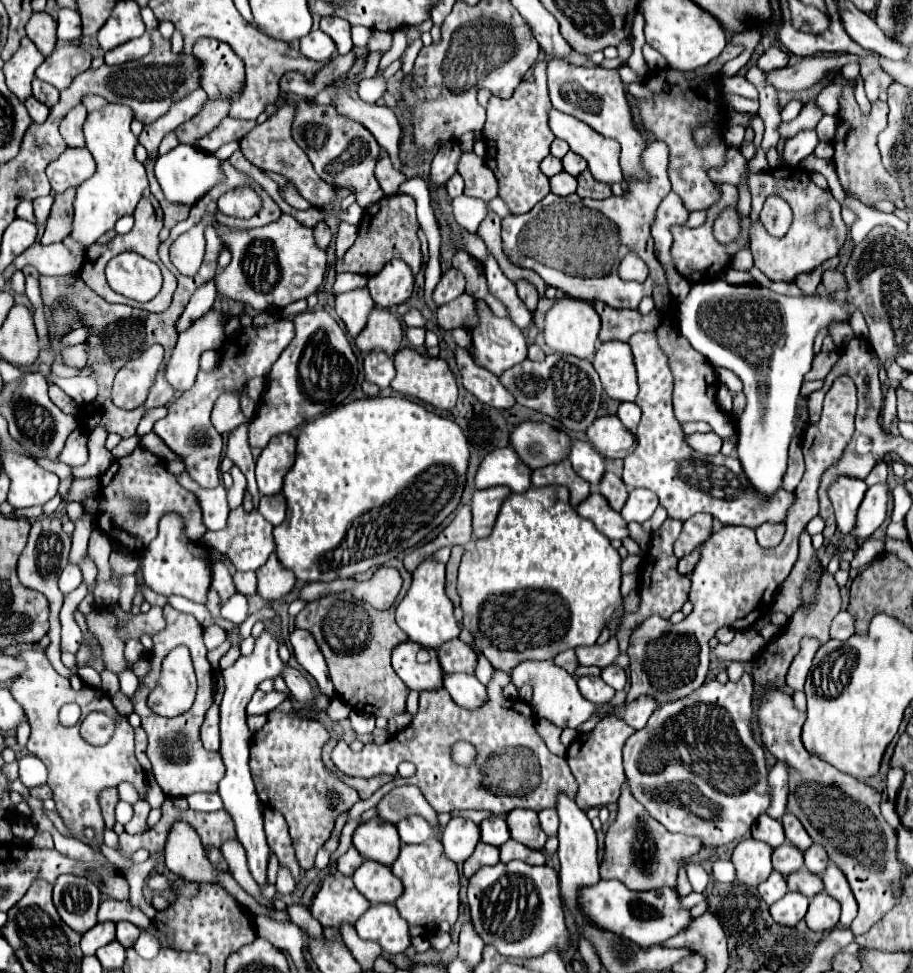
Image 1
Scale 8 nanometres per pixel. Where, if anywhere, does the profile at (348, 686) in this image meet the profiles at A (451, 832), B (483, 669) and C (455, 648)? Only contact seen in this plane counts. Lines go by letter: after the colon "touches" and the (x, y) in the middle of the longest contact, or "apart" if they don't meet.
A: apart
B: apart
C: apart

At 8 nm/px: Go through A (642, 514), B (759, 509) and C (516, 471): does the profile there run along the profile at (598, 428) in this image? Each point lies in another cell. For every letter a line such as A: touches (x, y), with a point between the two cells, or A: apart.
A: apart
B: touches (633, 449)
C: apart

